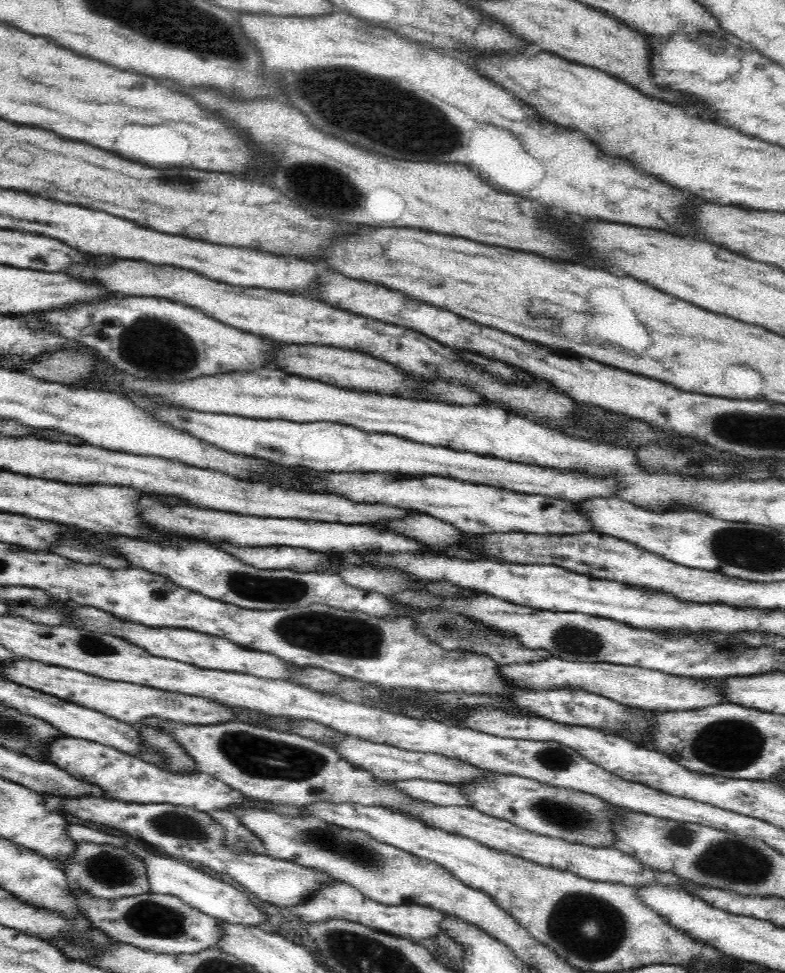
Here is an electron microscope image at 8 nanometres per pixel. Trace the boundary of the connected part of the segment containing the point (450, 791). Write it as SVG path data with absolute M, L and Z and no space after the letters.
M395 780L393 786L401 788L405 794L409 794L416 800L425 800L438 806L468 806L466 795L456 787L445 782L434 782L430 780Z

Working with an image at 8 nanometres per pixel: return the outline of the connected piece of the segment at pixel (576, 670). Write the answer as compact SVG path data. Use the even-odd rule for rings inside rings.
M550 657L548 660L541 660L535 663L516 663L508 666L499 666L499 673L508 682L529 686L534 690L581 688L626 706L637 706L638 708L643 708L643 710L657 712L700 710L727 702L727 696L723 696L723 682L725 679L676 676L648 668L622 666L609 662L589 663Z

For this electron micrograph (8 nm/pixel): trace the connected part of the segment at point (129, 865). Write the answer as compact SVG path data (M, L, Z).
M75 842L74 852L66 854L64 860L54 860L67 876L67 882L75 893L90 899L118 900L120 897L138 896L151 892L148 873L143 858L136 856L124 846Z

